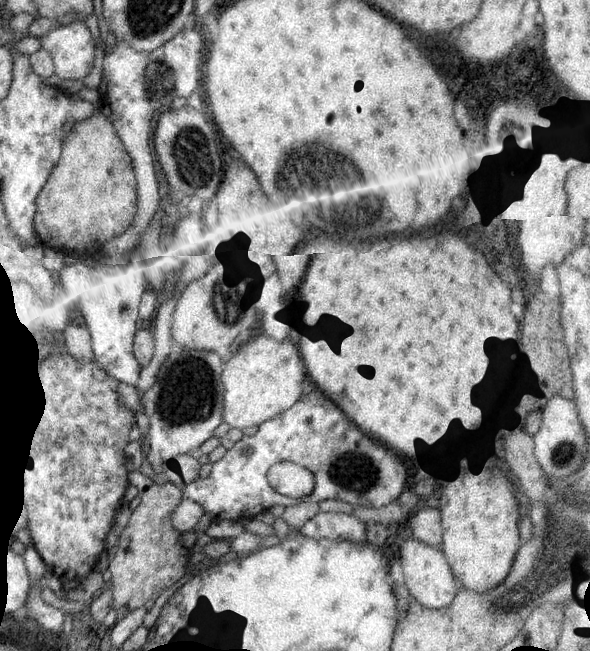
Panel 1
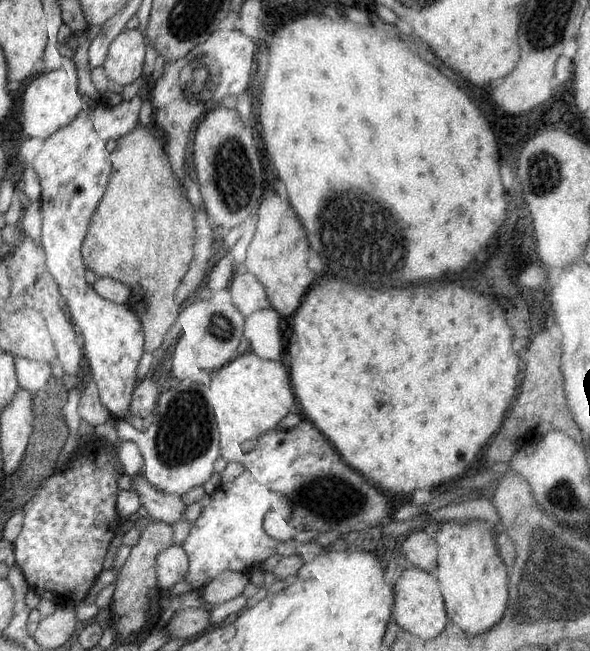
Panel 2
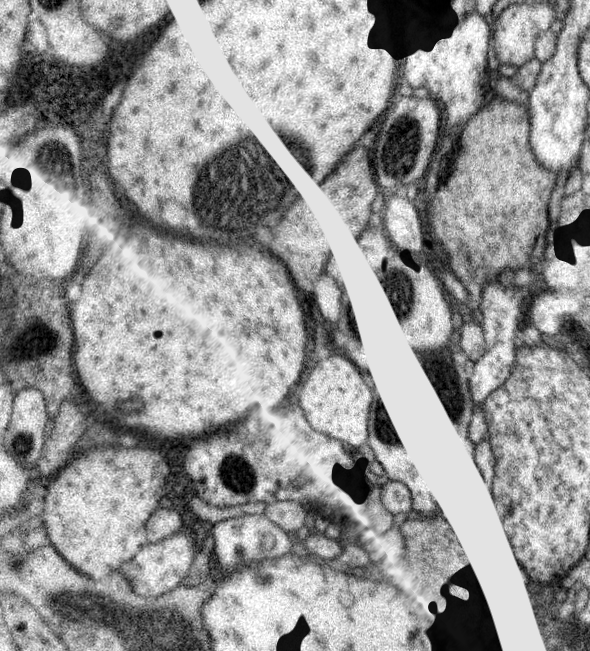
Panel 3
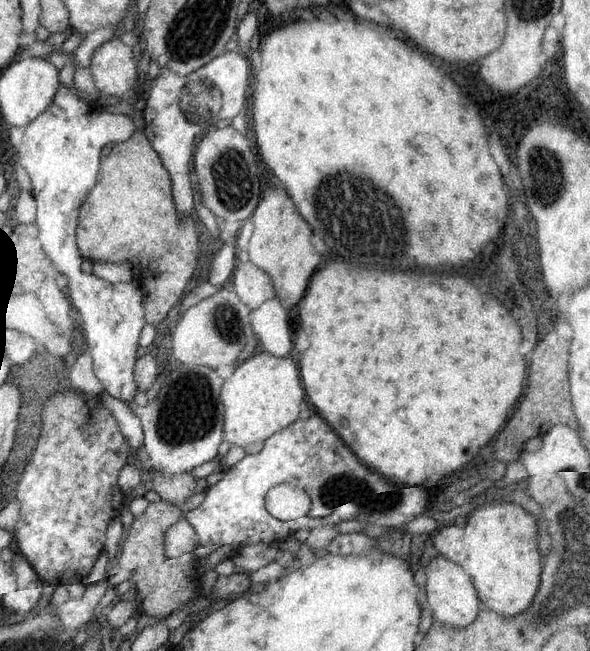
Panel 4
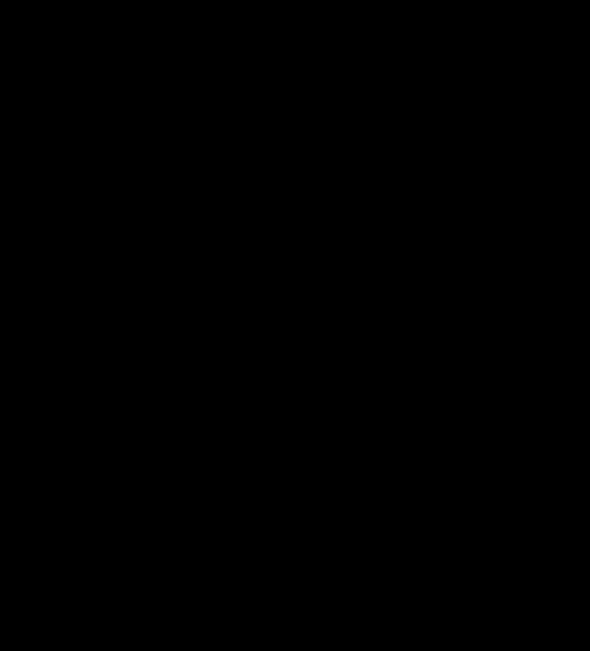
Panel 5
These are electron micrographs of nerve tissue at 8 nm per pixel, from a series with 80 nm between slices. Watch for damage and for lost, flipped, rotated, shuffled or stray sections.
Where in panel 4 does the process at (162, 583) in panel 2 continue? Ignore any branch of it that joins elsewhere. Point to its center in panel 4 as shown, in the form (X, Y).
(180, 539)

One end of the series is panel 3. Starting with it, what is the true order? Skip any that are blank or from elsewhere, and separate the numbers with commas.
3, 1, 4, 2

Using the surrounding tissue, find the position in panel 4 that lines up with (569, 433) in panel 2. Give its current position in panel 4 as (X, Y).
(574, 431)

